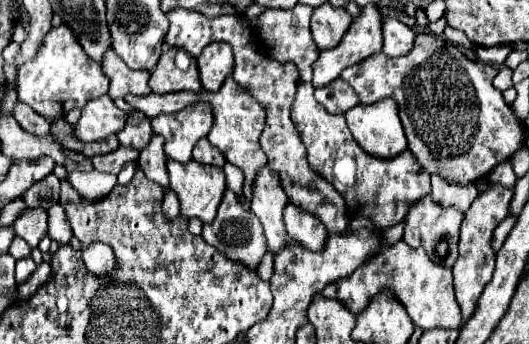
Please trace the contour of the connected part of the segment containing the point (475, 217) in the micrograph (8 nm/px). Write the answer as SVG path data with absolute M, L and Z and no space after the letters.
M491 185L465 211L465 221L461 223L459 235L459 256L453 267L455 297L457 297L457 303L461 305L463 321L467 321L467 317L473 315L479 295L495 271L495 251L491 247L491 239L493 239L495 227L509 215L511 199L513 199L513 189L507 189L503 185Z

